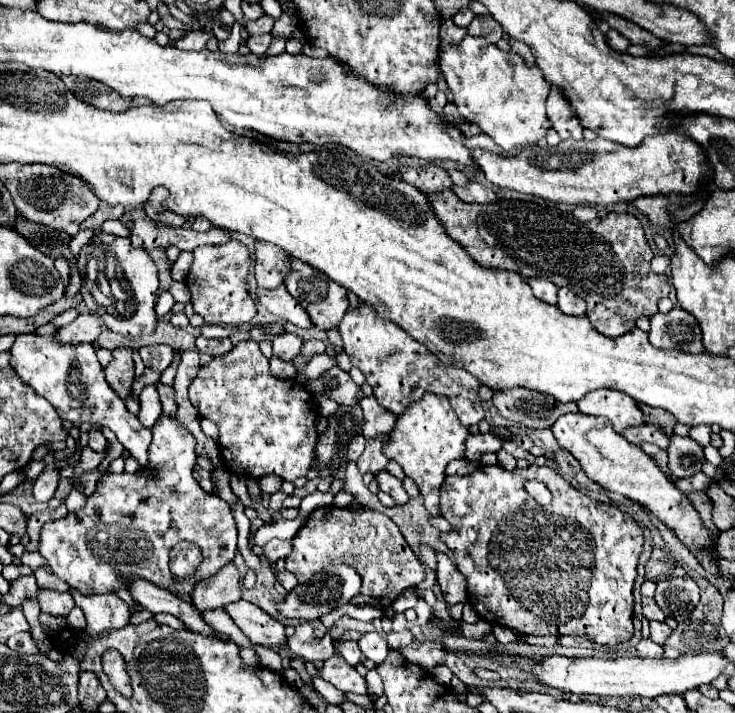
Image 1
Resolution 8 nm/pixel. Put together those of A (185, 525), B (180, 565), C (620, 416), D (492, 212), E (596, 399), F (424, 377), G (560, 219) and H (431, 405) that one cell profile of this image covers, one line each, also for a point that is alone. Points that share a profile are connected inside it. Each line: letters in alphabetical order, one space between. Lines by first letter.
A
B
C E
D G
F
H

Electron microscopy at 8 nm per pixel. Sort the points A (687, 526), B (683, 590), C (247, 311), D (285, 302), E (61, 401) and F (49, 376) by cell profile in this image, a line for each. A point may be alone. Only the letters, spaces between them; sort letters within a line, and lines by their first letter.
A
B
C
D
E F

